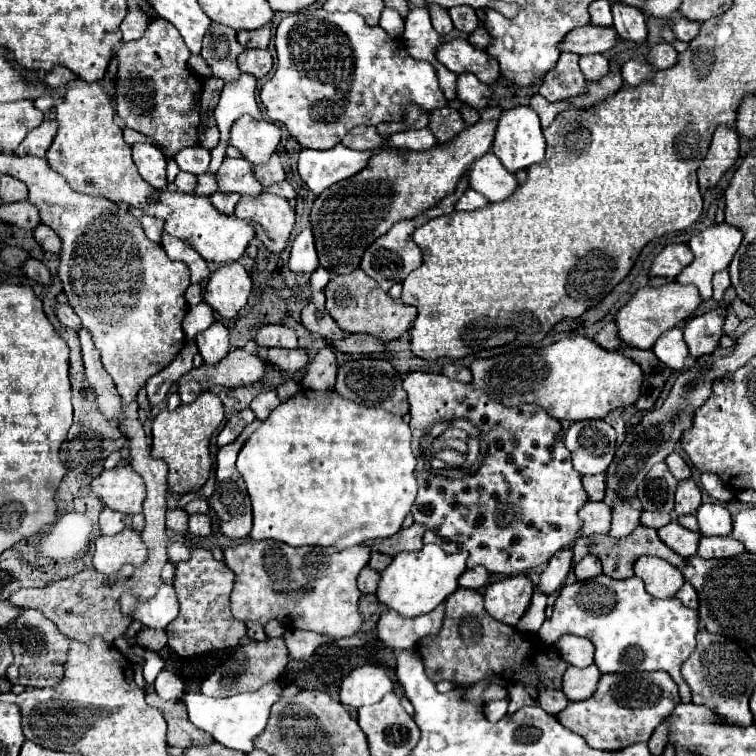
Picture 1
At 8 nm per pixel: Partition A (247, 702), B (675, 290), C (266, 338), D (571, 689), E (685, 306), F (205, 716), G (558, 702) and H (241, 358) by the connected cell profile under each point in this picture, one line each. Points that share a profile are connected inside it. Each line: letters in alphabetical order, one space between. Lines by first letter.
A F
B E
C
D
G
H

